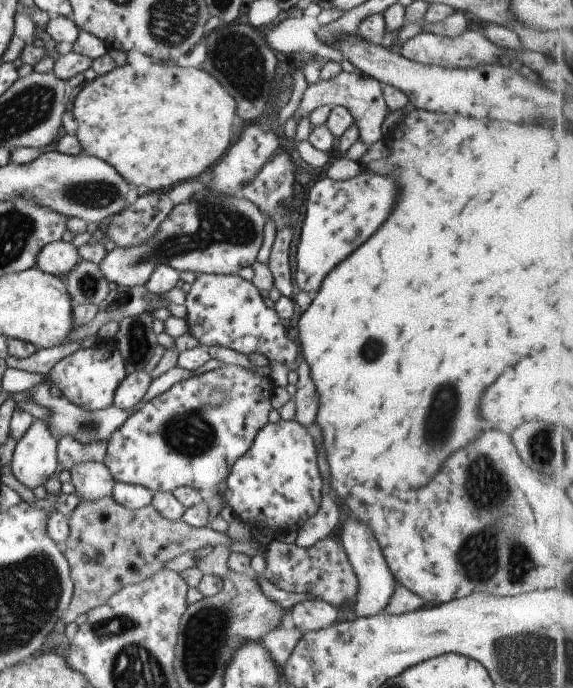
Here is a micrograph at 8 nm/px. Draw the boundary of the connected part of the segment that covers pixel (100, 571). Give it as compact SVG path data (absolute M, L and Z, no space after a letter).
M111 494L98 497L94 501L82 499L69 518L69 535L67 542L62 546L74 587L73 604L63 616L66 624L72 623L79 614L87 614L89 610L103 605L125 586L135 585L161 571L173 558L181 554L197 551L207 545L231 545L231 539L227 533L215 532L208 526L204 526L204 528L190 527L182 519L171 521L164 518L152 504L139 509L128 508L118 504Z

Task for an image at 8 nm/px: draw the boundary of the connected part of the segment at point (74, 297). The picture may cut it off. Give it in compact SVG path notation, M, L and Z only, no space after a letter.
M78 261L62 280L73 306L99 305L110 292L109 280L104 276L100 265L90 261Z

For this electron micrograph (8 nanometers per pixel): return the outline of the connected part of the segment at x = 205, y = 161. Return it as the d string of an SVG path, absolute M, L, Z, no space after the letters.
M128 50L126 55L126 65L116 67L108 74L97 76L93 81L89 81L80 90L74 100L74 104L72 104L71 112L76 118L76 122L78 122L75 137L78 139L83 153L107 162L118 171L118 174L127 183L136 189L140 188L141 191L167 191L179 182L198 178L203 172L210 170L224 156L224 153L227 152L228 147L232 144L232 138L236 134L237 127L237 124L234 124L234 118L235 120L238 119L234 98L220 86L220 82L216 82L210 74L206 74L206 71L202 69L196 70L194 67L178 66L178 60L176 62L161 62L161 64L158 64L151 61L148 56L144 56L142 52L138 52L138 50Z

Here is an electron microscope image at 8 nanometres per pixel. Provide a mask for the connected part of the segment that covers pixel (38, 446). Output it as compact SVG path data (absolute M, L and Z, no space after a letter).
M36 419L23 437L17 440L11 467L16 478L31 491L36 486L47 484L54 479L53 474L58 470L57 438L44 419Z

